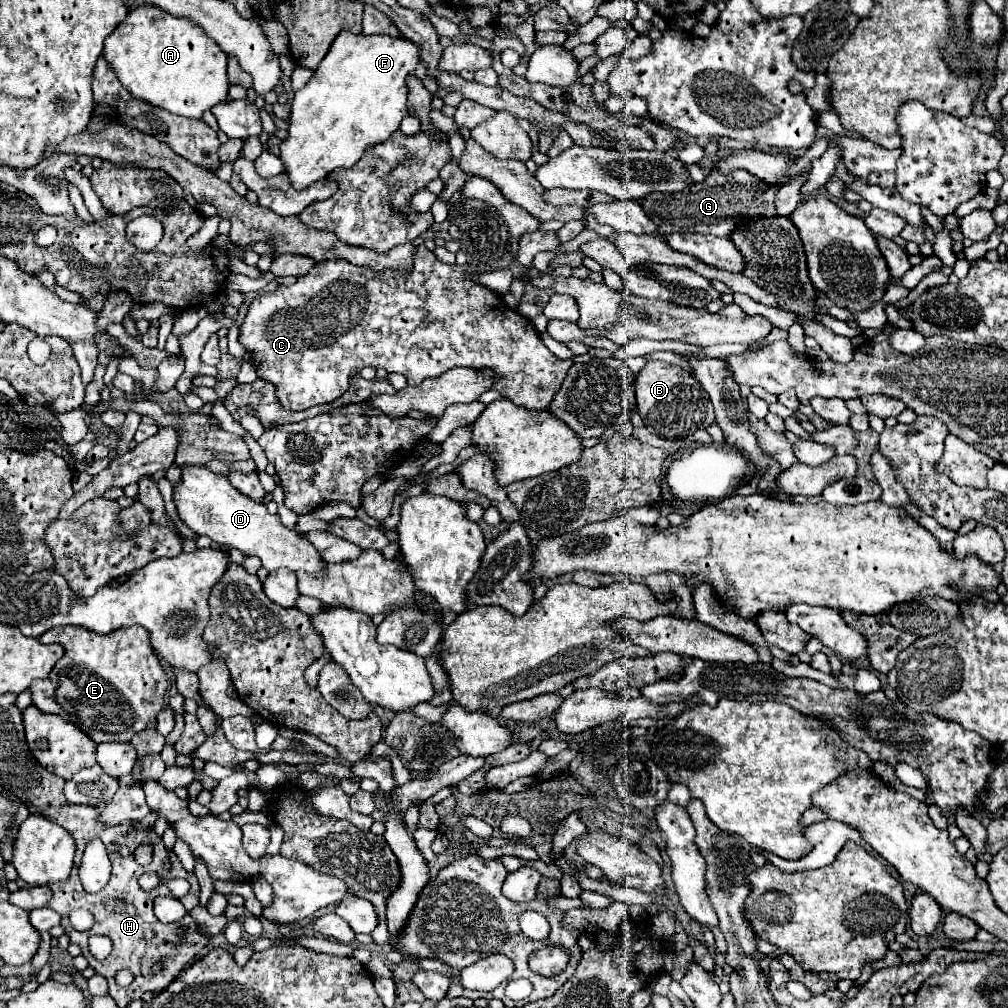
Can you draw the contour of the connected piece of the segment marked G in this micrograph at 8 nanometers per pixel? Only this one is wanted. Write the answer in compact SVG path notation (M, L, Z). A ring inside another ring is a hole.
M715 170L711 172L711 176L699 184L693 184L677 194L649 194L645 198L639 200L639 204L643 206L643 210L649 214L649 218L653 220L653 224L657 226L657 230L661 234L671 234L671 232L685 232L685 230L693 230L693 232L701 232L701 234L715 234L715 236L727 236L729 230L733 228L733 222L741 222L741 218L755 218L755 216L773 216L775 206L773 206L773 198L775 198L777 190L773 188L757 188L755 178L751 178L751 174L745 172L737 172L731 174L729 178L721 178L721 174L717 174Z

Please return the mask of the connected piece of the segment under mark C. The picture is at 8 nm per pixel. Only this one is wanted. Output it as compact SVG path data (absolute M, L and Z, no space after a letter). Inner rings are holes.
M419 246L415 250L415 266L413 266L413 272L409 274L373 274L371 270L365 270L365 268L359 268L359 266L351 266L349 262L345 260L329 260L329 262L321 262L321 264L315 264L309 274L297 278L295 284L291 286L277 286L269 292L263 292L261 296L257 296L251 304L249 304L249 310L247 310L247 316L245 316L245 322L241 324L239 328L239 342L243 344L245 350L251 352L251 358L253 358L253 364L255 364L255 370L259 374L259 378L265 378L269 382L275 384L277 388L277 398L281 402L281 406L285 408L291 408L291 410L307 410L311 406L317 406L317 404L327 404L327 402L333 402L337 400L347 388L349 388L349 376L353 370L361 370L365 366L373 366L373 368L385 368L387 372L399 372L407 378L409 386L419 386L425 378L437 378L441 376L445 370L451 370L451 368L457 368L457 366L467 366L467 368L473 368L473 370L485 370L489 368L493 374L495 374L495 384L493 384L493 390L497 390L501 396L509 398L511 402L527 408L527 410L549 410L551 402L553 402L553 396L555 392L561 388L561 382L563 378L567 376L567 370L573 366L571 360L559 360L555 358L555 354L549 352L549 348L541 342L539 338L539 332L535 330L533 322L523 318L517 310L511 310L503 304L503 298L481 286L481 284L475 284L467 272L479 272L477 268L473 266L449 266L449 264L443 264L441 260L435 258L435 254L431 250L427 250L425 246Z

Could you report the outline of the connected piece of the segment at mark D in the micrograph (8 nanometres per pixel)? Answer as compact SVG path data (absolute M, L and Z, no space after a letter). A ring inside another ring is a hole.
M181 466L181 482L173 484L173 502L179 518L197 534L209 536L215 544L227 544L241 550L247 556L257 556L267 570L289 568L293 572L323 570L323 562L317 556L313 544L303 536L285 528L279 516L271 516L263 504L253 502L237 488L231 486L227 476L211 472L207 466Z

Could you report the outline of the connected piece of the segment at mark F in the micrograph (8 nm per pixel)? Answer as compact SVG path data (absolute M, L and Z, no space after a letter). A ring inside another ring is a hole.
M343 30L311 80L295 92L289 136L281 142L279 154L289 184L303 190L335 168L351 168L369 146L385 142L407 116L405 78L417 62L417 46L405 38L355 36Z

